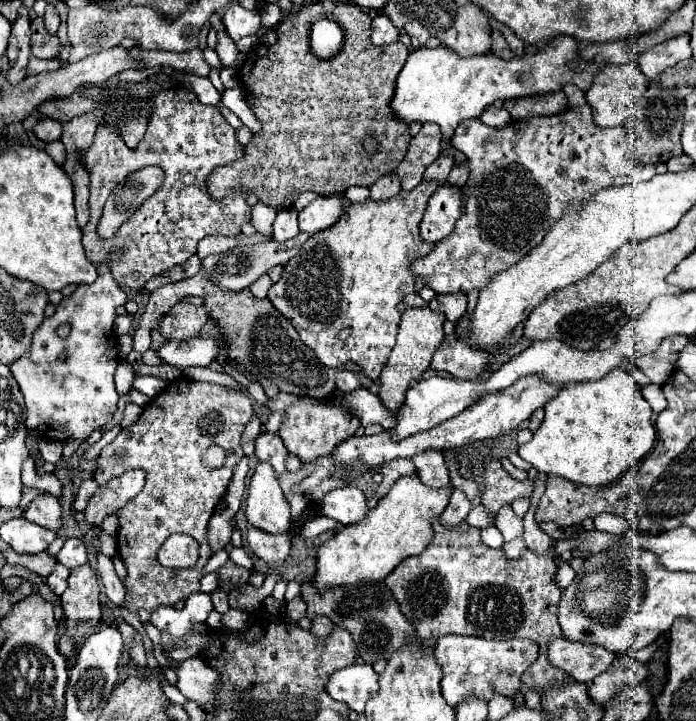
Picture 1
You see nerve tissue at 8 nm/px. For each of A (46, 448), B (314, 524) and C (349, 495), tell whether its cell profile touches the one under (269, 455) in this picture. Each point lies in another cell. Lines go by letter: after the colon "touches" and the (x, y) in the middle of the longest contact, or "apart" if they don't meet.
A: apart
B: apart
C: apart

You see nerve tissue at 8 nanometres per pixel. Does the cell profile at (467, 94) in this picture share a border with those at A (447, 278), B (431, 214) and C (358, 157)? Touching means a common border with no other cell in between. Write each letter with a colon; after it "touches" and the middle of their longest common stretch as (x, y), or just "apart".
A: touches (459, 124)
B: apart
C: touches (394, 91)

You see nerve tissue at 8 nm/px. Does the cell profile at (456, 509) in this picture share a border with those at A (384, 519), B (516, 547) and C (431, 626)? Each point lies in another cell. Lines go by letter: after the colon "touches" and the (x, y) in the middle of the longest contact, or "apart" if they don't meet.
A: touches (447, 504)
B: apart
C: touches (449, 526)

